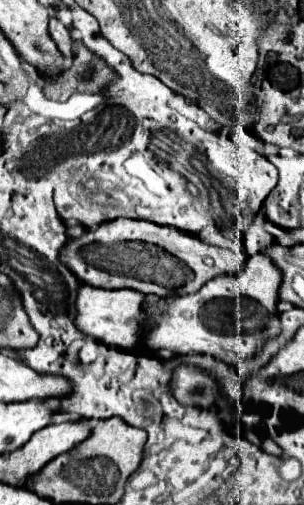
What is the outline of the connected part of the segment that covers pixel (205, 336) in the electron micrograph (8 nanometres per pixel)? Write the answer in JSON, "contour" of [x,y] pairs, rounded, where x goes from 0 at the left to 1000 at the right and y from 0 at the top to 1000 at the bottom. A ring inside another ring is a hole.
{"contour":[[[845,503],[806,515],[806,539],[793,547],[714,547],[688,554],[655,578],[543,594],[484,586],[477,594],[477,685],[497,693],[549,693],[563,701],[688,701],[727,717],[760,717],[773,705],[786,717],[832,709],[865,677],[924,661],[924,638],[911,622],[918,558],[931,543],[905,535],[872,503]]]}

